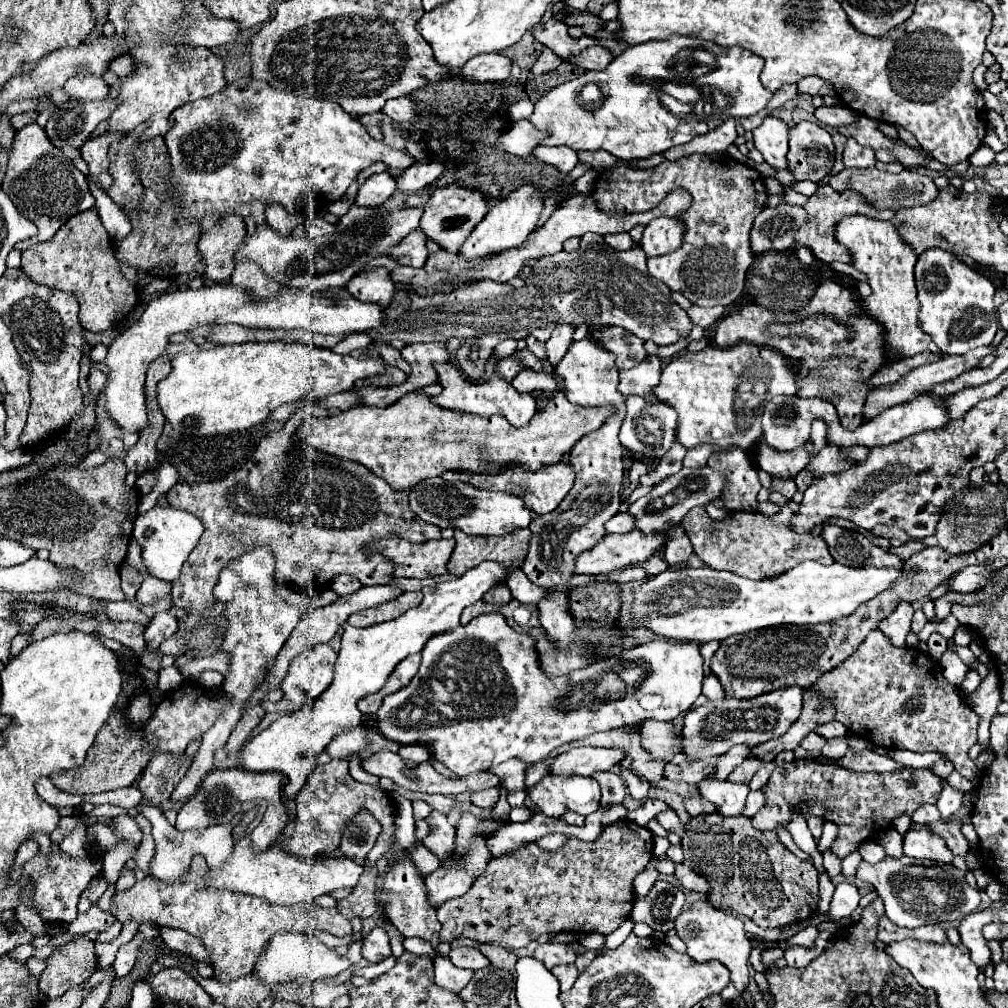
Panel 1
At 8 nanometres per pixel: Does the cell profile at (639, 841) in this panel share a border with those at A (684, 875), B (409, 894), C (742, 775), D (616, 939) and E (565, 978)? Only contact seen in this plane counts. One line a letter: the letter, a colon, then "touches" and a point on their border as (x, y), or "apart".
A: apart
B: touches (439, 923)
C: apart
D: touches (617, 927)
E: apart

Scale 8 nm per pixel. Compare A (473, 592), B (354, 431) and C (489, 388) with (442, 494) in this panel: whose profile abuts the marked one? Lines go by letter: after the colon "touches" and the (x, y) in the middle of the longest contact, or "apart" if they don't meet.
A: apart
B: touches (423, 480)
C: apart

